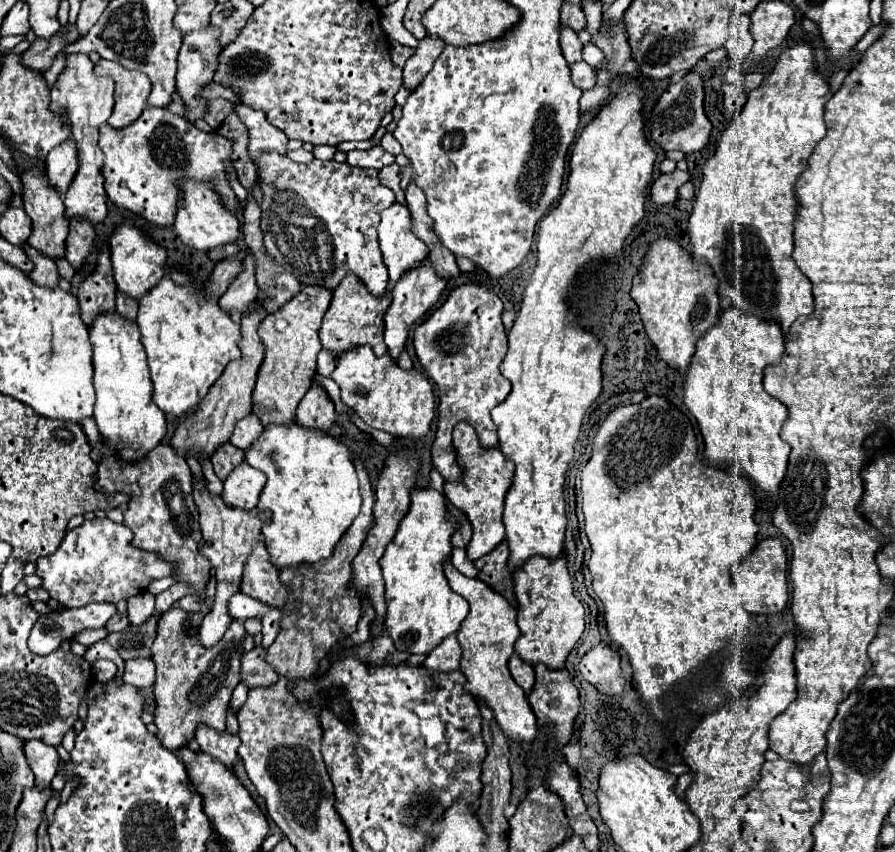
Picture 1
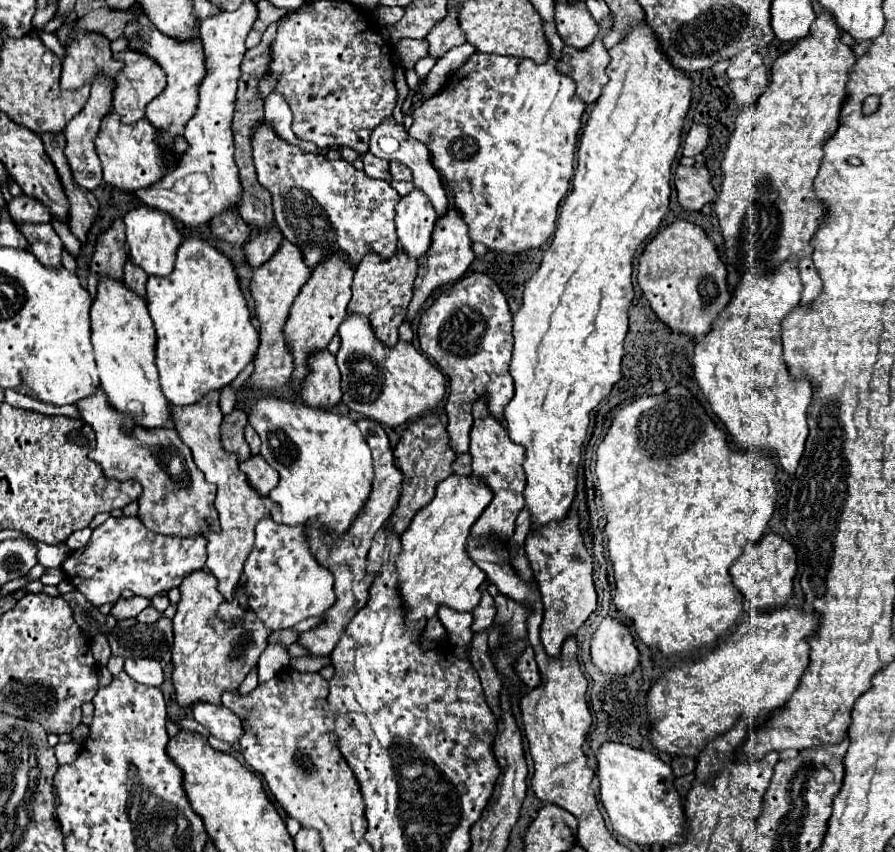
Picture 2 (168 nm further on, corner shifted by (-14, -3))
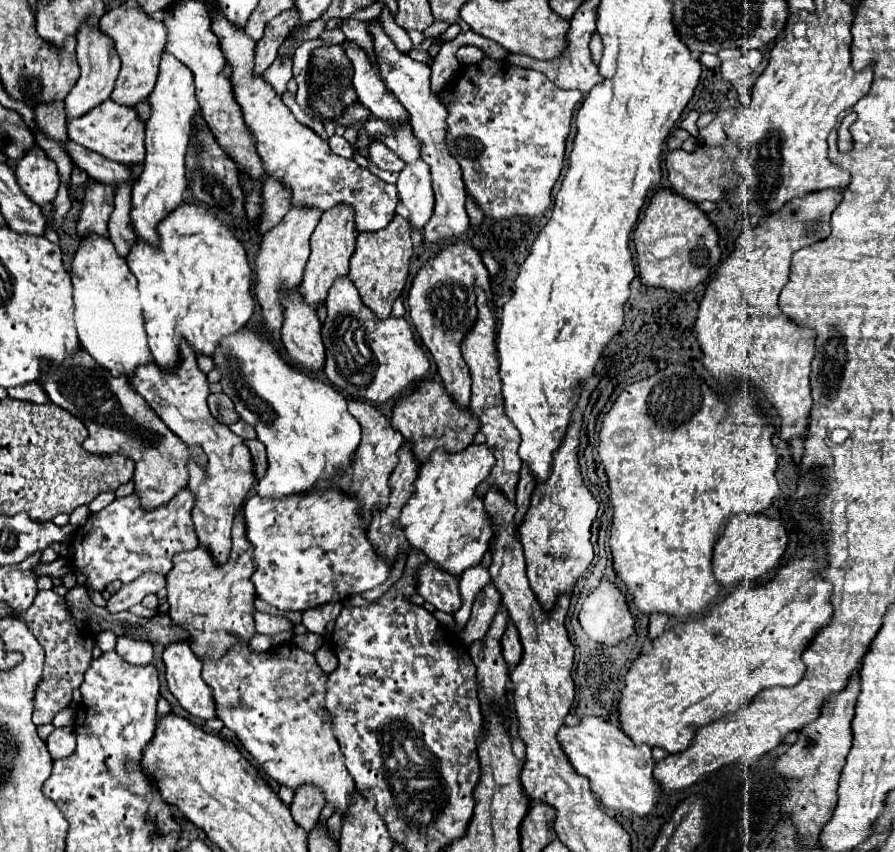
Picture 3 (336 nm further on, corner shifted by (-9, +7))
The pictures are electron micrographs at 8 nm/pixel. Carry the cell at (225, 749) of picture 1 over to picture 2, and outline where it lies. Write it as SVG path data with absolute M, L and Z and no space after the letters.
M195 702L195 706L191 706L191 712L193 718L219 740L227 740L229 744L235 744L243 734L243 722L237 718L237 714L233 714L225 706Z

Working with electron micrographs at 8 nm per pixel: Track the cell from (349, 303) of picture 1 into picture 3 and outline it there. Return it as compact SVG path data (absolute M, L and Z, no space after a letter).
M394 216L392 224L384 230L358 236L356 252L350 258L350 274L348 278L360 292L362 302L376 314L376 318L386 320L392 312L392 302L402 294L408 282L408 264L412 258L412 240L410 240L410 224L402 216Z

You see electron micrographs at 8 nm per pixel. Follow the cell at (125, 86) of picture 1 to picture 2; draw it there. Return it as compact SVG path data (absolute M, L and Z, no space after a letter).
M123 50L115 58L123 62L119 70L119 78L115 78L115 92L113 92L113 112L121 116L123 124L133 124L145 116L145 106L165 88L165 74L163 68L147 54L139 54L137 50Z

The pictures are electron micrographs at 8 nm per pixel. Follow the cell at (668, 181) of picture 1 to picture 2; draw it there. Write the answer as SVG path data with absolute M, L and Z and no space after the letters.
M677 166L675 170L675 188L679 204L685 210L701 210L705 204L713 202L715 190L711 186L711 174L707 168L687 168Z

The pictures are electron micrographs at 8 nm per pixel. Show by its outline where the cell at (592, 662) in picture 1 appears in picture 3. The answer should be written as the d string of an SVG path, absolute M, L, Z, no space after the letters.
M602 580L586 598L578 618L592 642L616 646L634 634L634 618L626 596L608 580Z

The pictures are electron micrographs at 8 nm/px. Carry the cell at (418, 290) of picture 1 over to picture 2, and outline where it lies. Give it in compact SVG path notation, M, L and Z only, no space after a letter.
M447 206L447 214L443 218L437 218L435 230L433 230L433 242L427 250L427 254L423 254L423 258L419 260L419 272L413 284L413 300L409 304L409 312L407 312L407 320L411 322L413 316L419 312L419 308L425 304L425 300L429 298L429 294L443 286L443 284L453 284L457 282L465 270L469 268L469 264L473 262L475 254L471 250L471 238L467 234L467 224L463 222L463 218L459 218L459 210L455 210L455 206Z

